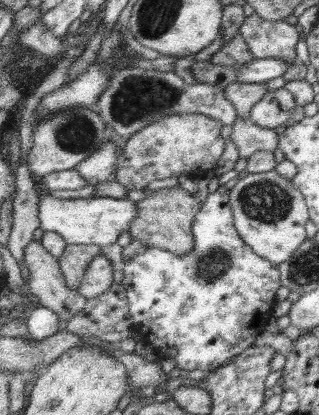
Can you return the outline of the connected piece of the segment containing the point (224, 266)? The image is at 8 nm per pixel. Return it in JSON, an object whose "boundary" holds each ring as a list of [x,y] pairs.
{"boundary":[[[220,188],[214,193],[208,194],[206,201],[201,204],[200,212],[196,214],[194,223],[192,223],[192,235],[194,235],[194,250],[184,254],[184,256],[176,256],[172,252],[168,252],[160,248],[144,248],[142,252],[134,254],[132,258],[124,261],[120,268],[124,270],[124,280],[122,282],[126,288],[126,299],[128,299],[128,308],[132,315],[135,330],[140,334],[140,340],[148,344],[152,344],[155,354],[162,359],[172,358],[176,362],[176,366],[181,369],[188,370],[214,370],[226,360],[238,356],[248,347],[254,345],[254,338],[264,330],[268,318],[271,316],[276,300],[276,292],[282,288],[281,276],[277,264],[272,264],[268,260],[264,260],[262,256],[258,256],[248,244],[244,243],[238,231],[236,231],[233,223],[233,211],[230,205],[229,191]]]}

